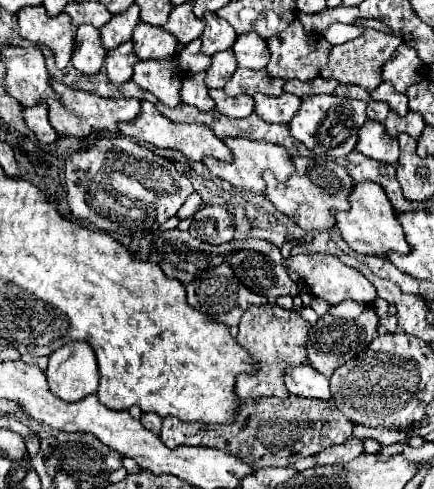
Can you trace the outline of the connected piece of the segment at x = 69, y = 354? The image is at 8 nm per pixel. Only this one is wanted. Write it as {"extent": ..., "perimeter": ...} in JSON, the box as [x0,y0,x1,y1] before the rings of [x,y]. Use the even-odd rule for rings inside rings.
{"extent":[49,342,99,402],"perimeter":[[[71,342],[49,356],[49,390],[65,402],[77,402],[99,388],[99,366],[87,342]]]}

